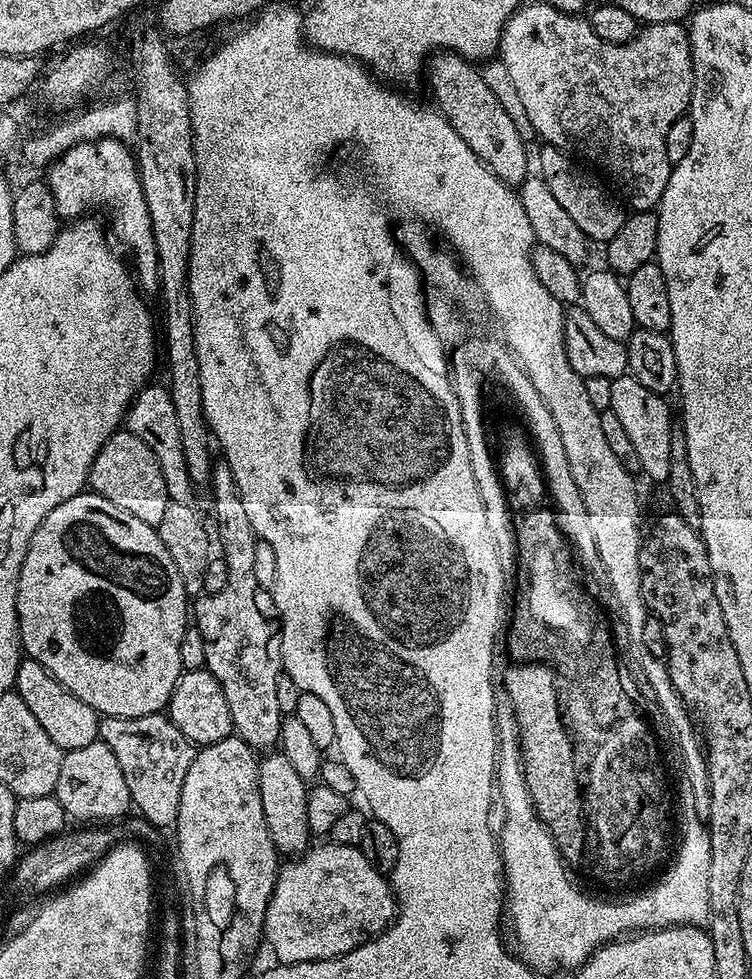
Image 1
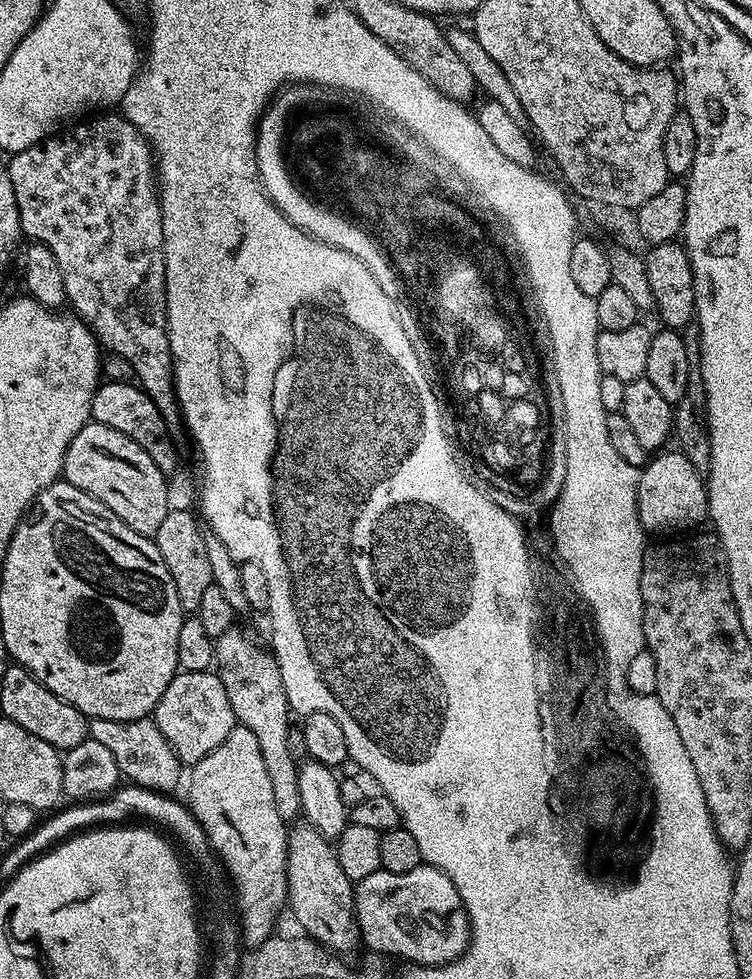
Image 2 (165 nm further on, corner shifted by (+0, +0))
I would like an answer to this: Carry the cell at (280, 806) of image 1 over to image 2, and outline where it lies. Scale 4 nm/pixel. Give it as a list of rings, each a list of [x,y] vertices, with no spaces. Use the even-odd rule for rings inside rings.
[[[301,823],[301,828],[292,828],[288,834],[288,899],[287,907],[292,908],[292,916],[301,924],[303,931],[313,940],[324,944],[337,954],[348,954],[355,944],[361,943],[360,929],[356,923],[356,897],[354,882],[346,878],[342,866],[338,866],[336,849],[330,843],[329,837],[324,836],[311,824]]]

